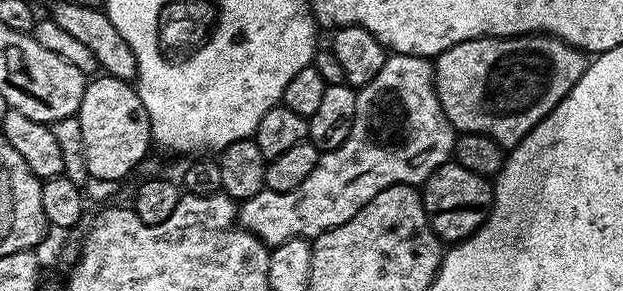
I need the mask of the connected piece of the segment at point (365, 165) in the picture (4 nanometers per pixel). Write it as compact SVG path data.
M387 54L384 69L368 81L358 91L356 101L356 121L352 121L352 133L348 133L348 141L331 151L321 152L316 169L308 173L308 178L296 189L288 193L276 193L264 190L256 193L256 197L241 200L236 211L236 219L242 230L249 231L257 239L271 248L279 247L284 241L293 239L314 240L328 229L336 229L336 225L344 225L376 193L388 189L392 185L408 183L421 185L425 183L437 167L443 167L454 154L456 132L448 117L442 112L438 95L434 91L434 69L429 58L421 55Z

